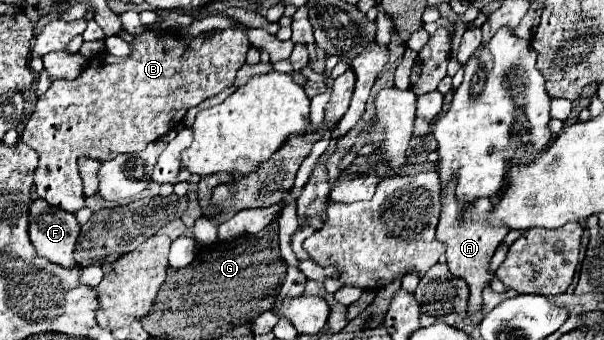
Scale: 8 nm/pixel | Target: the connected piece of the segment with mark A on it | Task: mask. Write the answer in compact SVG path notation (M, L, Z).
M448 186L442 194L442 218L440 226L436 230L436 238L446 244L446 264L452 276L466 280L470 288L470 298L468 298L468 314L476 314L482 308L482 290L490 286L494 274L488 272L490 260L496 252L496 248L502 244L506 234L510 232L510 226L492 226L488 222L488 214L492 212L492 202L490 200L480 200L474 206L470 206L466 212L458 212L456 206L456 196L452 194L452 186Z

